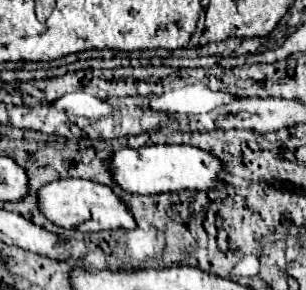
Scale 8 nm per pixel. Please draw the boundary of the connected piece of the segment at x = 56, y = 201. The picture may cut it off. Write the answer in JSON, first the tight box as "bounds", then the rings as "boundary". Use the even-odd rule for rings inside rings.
{"bounds":[37,179,135,231],"boundary":[[[57,179],[43,185],[37,193],[37,209],[53,223],[63,229],[77,231],[103,231],[103,229],[133,229],[135,221],[127,207],[117,199],[117,195],[95,181],[87,179]]]}

